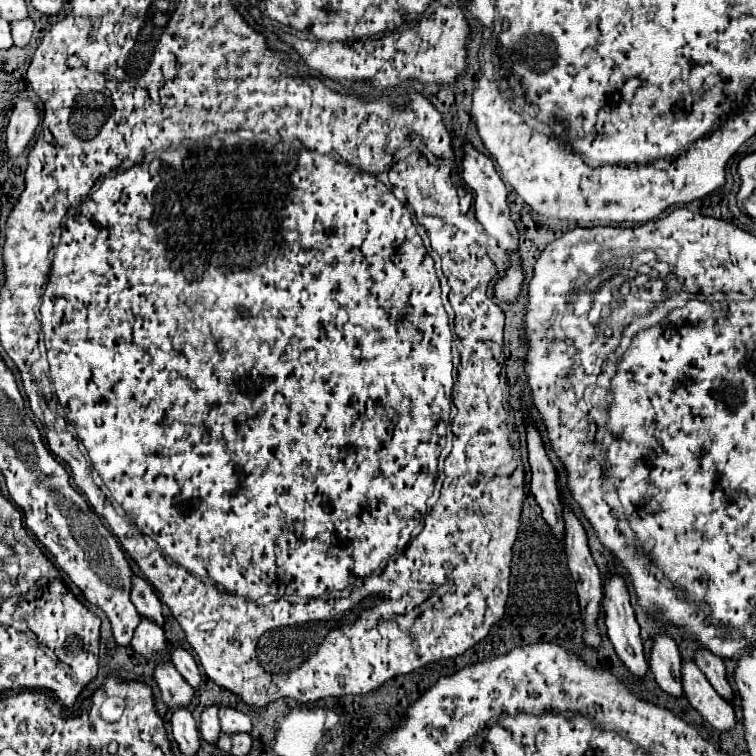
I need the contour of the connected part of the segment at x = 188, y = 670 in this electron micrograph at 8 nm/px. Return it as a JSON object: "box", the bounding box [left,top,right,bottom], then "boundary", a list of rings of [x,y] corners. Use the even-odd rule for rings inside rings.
{"box":[170,646,200,688],"boundary":[[[176,646],[176,648],[172,648],[170,658],[172,658],[176,670],[184,676],[184,680],[186,680],[190,686],[198,688],[198,684],[200,684],[200,670],[198,670],[198,666],[196,666],[192,654],[190,654],[188,650]]]}

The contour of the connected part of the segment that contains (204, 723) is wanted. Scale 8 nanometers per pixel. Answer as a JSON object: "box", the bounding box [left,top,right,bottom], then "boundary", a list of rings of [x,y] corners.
{"box":[200,706,220,744],"boundary":[[[208,706],[202,716],[200,716],[200,734],[206,742],[216,744],[220,732],[220,722],[218,722],[218,706]]]}

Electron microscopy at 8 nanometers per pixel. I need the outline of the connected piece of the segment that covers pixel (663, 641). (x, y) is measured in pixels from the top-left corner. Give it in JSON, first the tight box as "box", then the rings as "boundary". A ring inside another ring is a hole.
{"box":[650,634,684,696],"boundary":[[[658,634],[652,654],[650,654],[650,668],[658,686],[668,692],[670,696],[684,696],[682,690],[682,658],[672,638]]]}

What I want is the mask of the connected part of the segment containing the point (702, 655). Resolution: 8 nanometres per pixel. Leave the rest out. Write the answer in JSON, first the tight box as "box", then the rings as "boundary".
{"box":[694,648,734,700],"boundary":[[[698,648],[694,654],[694,662],[698,664],[698,668],[706,674],[708,682],[714,686],[714,690],[724,698],[724,700],[732,700],[734,698],[734,690],[726,678],[726,668],[724,668],[724,660],[714,656],[712,652]]]}

